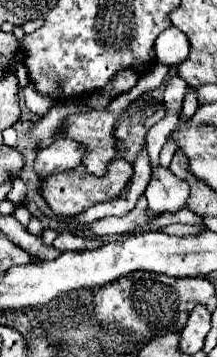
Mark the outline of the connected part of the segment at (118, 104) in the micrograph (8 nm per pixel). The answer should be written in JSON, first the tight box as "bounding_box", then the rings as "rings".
{"bounding_box":[60,77,152,177],"rings":[[[142,77],[132,91],[114,97],[106,109],[92,109],[92,111],[82,113],[82,115],[70,115],[70,119],[66,119],[66,123],[62,123],[60,135],[66,135],[66,137],[70,137],[76,143],[82,143],[86,147],[86,159],[82,159],[82,165],[86,167],[86,171],[90,171],[90,175],[100,177],[102,171],[106,171],[106,165],[118,155],[118,149],[116,149],[118,139],[114,137],[114,123],[120,117],[120,113],[128,107],[128,103],[132,103],[132,99],[138,99],[142,95],[140,89],[152,89],[152,85],[146,83],[146,77]]]}

